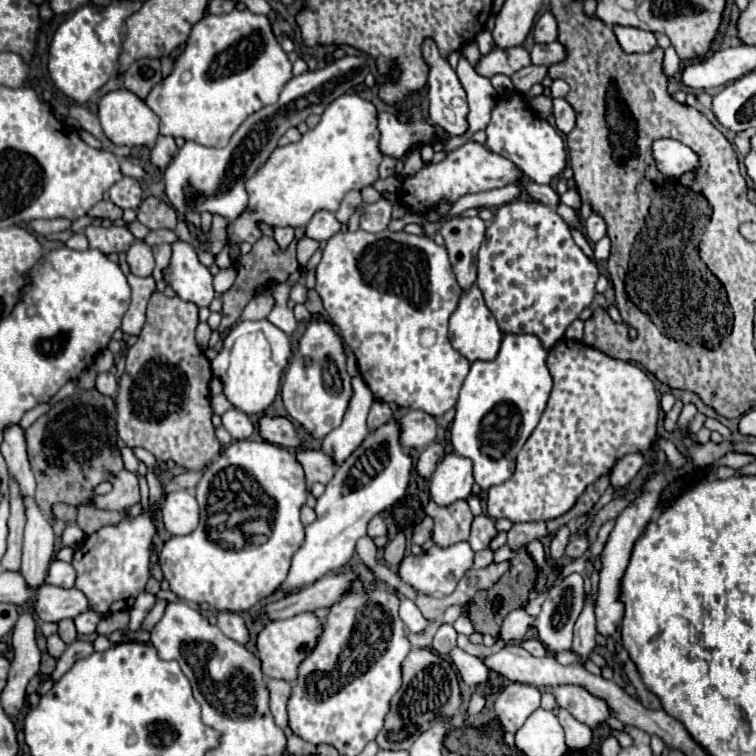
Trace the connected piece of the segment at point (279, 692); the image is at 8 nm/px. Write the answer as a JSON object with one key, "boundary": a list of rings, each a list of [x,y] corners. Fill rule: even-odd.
{"boundary":[[[269,679],[267,683],[269,687],[269,693],[271,693],[271,713],[273,713],[273,719],[277,723],[277,727],[285,729],[287,727],[287,701],[289,701],[289,695],[291,695],[291,683],[283,681],[283,679]]]}

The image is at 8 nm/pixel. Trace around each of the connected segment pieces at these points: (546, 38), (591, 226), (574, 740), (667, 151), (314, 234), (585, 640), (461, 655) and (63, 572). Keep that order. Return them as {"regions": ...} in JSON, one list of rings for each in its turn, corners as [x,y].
{"regions":[[[[545,11],[537,19],[537,23],[533,27],[533,33],[535,33],[535,41],[537,43],[553,43],[557,39],[557,21],[555,21],[553,13]]],[[[591,213],[591,217],[585,221],[585,235],[591,243],[597,243],[601,237],[605,237],[607,233],[607,225],[603,221],[603,217],[599,217],[599,213]]],[[[559,707],[559,723],[565,729],[565,741],[569,749],[585,749],[591,743],[591,729],[585,723],[579,723],[567,709]]],[[[659,139],[653,143],[653,157],[659,171],[665,177],[679,177],[685,171],[695,171],[699,167],[699,157],[683,143],[675,139]]],[[[319,211],[311,217],[309,225],[305,227],[305,235],[309,239],[315,239],[315,241],[323,243],[329,237],[333,237],[339,229],[341,229],[341,223],[335,219],[335,215],[331,211]]],[[[587,599],[577,623],[575,623],[575,637],[573,637],[573,647],[571,651],[581,657],[581,659],[589,659],[591,651],[595,649],[595,613],[593,613],[593,603],[591,599]]],[[[455,647],[449,655],[451,655],[451,659],[453,659],[453,663],[455,663],[461,679],[465,681],[465,685],[477,687],[477,685],[481,685],[481,683],[487,681],[489,669],[477,657],[461,651],[459,647]]],[[[53,559],[49,571],[47,571],[47,583],[57,585],[63,589],[71,589],[75,585],[75,569],[71,563],[65,563],[61,559]]]]}

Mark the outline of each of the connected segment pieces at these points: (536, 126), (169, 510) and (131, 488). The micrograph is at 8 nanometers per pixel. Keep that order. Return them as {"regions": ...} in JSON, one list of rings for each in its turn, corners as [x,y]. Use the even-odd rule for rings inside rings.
{"regions":[[[[517,91],[507,93],[507,97],[501,95],[497,99],[495,107],[491,109],[491,121],[485,133],[487,133],[485,145],[493,153],[499,153],[511,159],[515,165],[519,165],[519,169],[535,183],[551,183],[551,179],[557,177],[567,165],[565,139],[559,133],[559,129],[551,127],[545,119],[541,119],[525,101],[525,97]]],[[[171,491],[161,505],[161,519],[171,535],[187,535],[199,525],[199,505],[189,491]]],[[[123,469],[113,479],[113,489],[105,495],[97,495],[93,499],[93,505],[99,509],[113,509],[113,511],[125,511],[127,507],[133,507],[141,499],[139,495],[139,483],[133,473]]]]}

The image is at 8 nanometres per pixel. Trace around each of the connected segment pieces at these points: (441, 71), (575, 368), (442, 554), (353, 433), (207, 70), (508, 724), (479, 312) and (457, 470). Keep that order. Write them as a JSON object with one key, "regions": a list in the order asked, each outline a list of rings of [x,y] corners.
{"regions":[[[[427,37],[427,41],[423,41],[423,45],[421,45],[421,51],[423,51],[423,59],[429,65],[429,79],[427,79],[427,83],[429,83],[429,115],[431,115],[431,121],[435,125],[439,125],[449,135],[461,135],[463,131],[467,131],[467,113],[469,113],[467,95],[465,95],[465,91],[463,91],[463,87],[461,87],[453,67],[439,53],[435,41],[431,41]]],[[[561,339],[549,351],[547,367],[553,377],[553,391],[549,395],[541,421],[529,435],[523,449],[519,451],[517,469],[513,477],[489,489],[487,515],[493,519],[507,517],[515,523],[555,519],[575,505],[575,501],[589,483],[609,473],[609,469],[615,465],[617,459],[621,459],[627,453],[643,453],[655,441],[659,419],[659,397],[651,379],[637,365],[611,359],[605,353],[579,341]]],[[[459,541],[449,547],[433,545],[421,555],[407,555],[397,571],[397,577],[411,585],[419,595],[449,595],[455,591],[459,579],[473,567],[473,549],[467,541]]],[[[361,375],[351,379],[353,395],[347,407],[347,413],[343,417],[343,423],[333,429],[323,439],[323,451],[335,459],[335,463],[343,463],[367,437],[367,413],[373,403],[373,393],[369,385],[363,381]]],[[[233,9],[223,15],[207,15],[193,27],[185,51],[175,59],[173,73],[153,87],[145,103],[159,117],[161,135],[191,139],[207,147],[223,147],[251,113],[279,99],[283,85],[291,77],[291,61],[277,43],[267,15],[255,15],[249,9]]],[[[523,683],[507,685],[495,701],[495,713],[503,729],[515,733],[525,723],[525,719],[535,709],[539,709],[539,699],[541,693],[533,685],[523,685]]],[[[471,285],[467,291],[461,293],[459,297],[459,305],[453,311],[451,319],[449,319],[449,341],[451,345],[467,359],[467,361],[493,361],[499,353],[499,345],[501,345],[501,331],[497,327],[497,321],[493,317],[493,313],[487,309],[483,295],[479,291],[477,285]]],[[[447,453],[433,477],[431,477],[431,497],[437,505],[451,505],[459,499],[467,499],[473,487],[473,463],[467,457]]]]}

